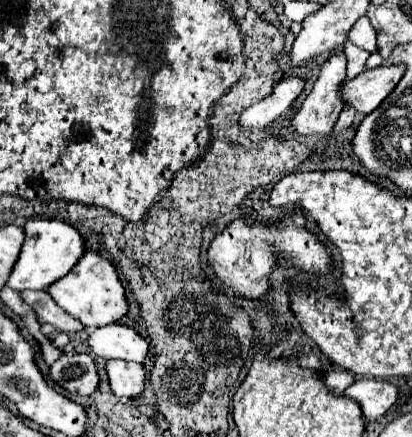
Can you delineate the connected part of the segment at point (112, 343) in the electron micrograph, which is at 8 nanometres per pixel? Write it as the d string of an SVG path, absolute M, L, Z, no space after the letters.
M113 323L95 329L89 335L91 353L103 359L123 359L143 363L147 357L149 343L129 325Z

